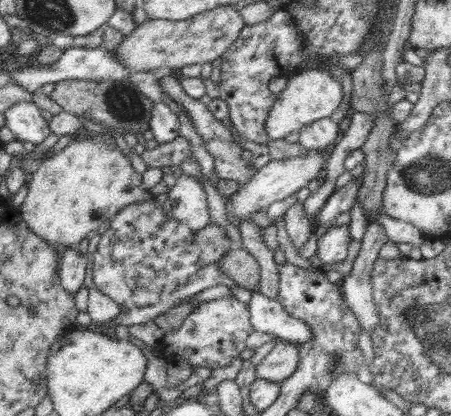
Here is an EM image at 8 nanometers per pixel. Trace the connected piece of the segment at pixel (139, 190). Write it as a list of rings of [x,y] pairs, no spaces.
[[[85,134],[58,154],[46,155],[40,168],[34,171],[29,179],[27,196],[18,207],[20,218],[32,233],[51,246],[62,244],[68,248],[76,247],[88,233],[98,230],[106,220],[114,217],[126,205],[152,198],[148,190],[141,187],[141,174],[134,171],[130,158],[124,156],[116,144],[106,145],[102,138],[92,141],[86,138]]]

